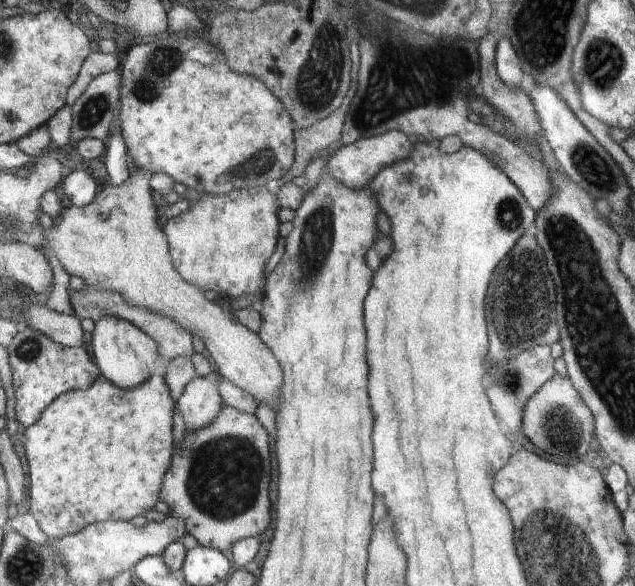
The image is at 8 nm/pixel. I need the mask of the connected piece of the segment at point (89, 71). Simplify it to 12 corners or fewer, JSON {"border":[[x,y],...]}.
{"border":[[93,47],[67,91],[72,107],[94,78],[120,69],[116,54]]}

